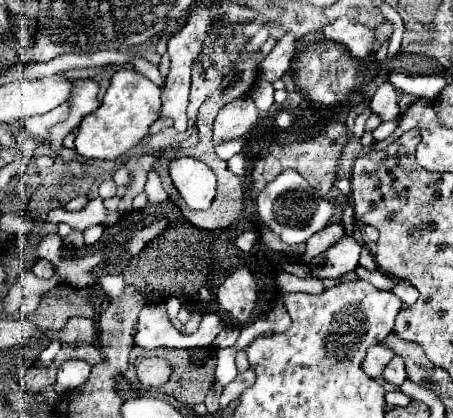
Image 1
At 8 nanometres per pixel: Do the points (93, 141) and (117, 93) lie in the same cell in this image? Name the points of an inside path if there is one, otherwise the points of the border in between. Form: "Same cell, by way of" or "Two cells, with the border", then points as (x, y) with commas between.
Same cell, by way of (124, 115)

